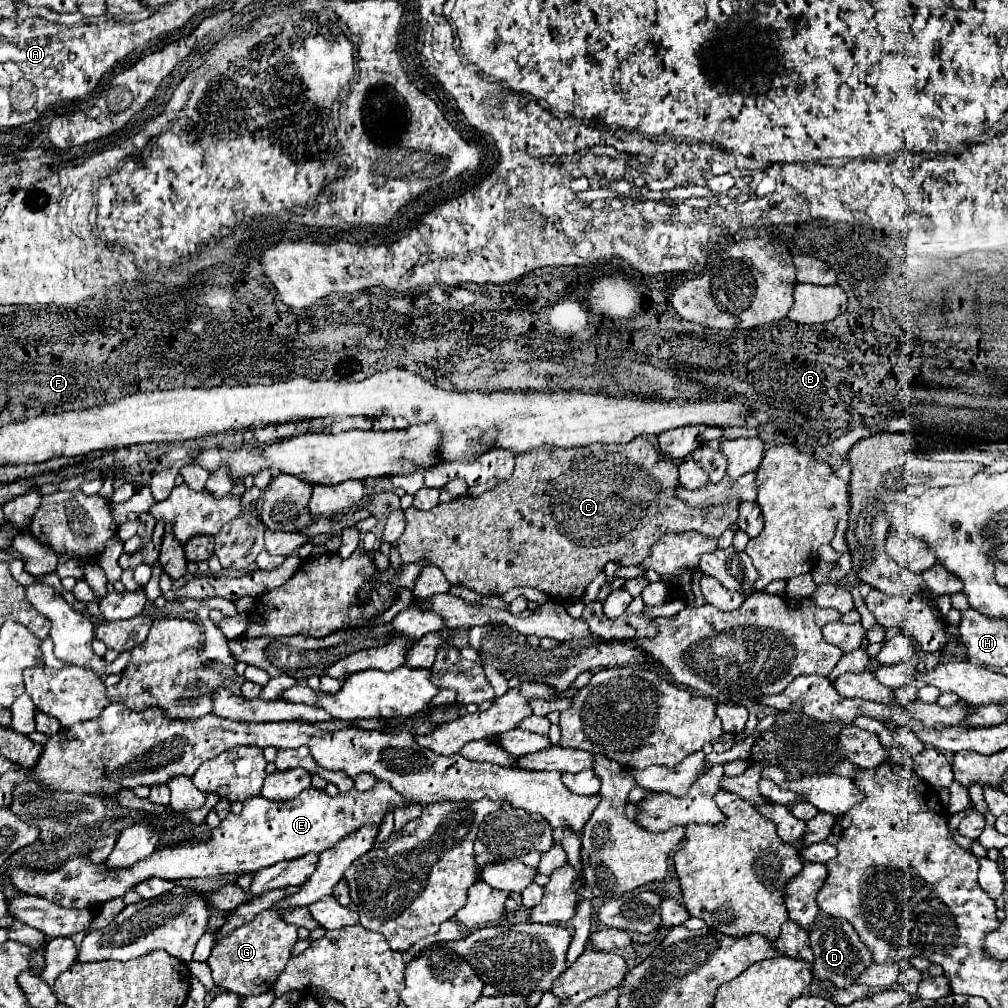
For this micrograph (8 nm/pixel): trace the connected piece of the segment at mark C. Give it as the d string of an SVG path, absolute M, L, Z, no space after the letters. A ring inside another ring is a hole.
M644 436L634 438L628 444L594 444L594 446L584 446L584 448L570 448L570 450L534 450L534 454L522 454L516 458L516 468L514 474L510 476L510 480L502 482L500 486L496 486L494 490L484 492L478 498L468 498L462 496L458 500L452 500L448 504L440 504L432 510L416 510L416 508L408 508L404 512L404 520L406 520L406 530L404 534L398 538L396 548L400 552L402 564L410 564L410 562L430 562L434 566L438 566L446 580L452 586L466 586L482 596L504 596L510 588L516 586L532 586L536 590L546 592L550 598L560 598L560 604L570 604L582 598L586 586L596 578L598 572L604 570L604 566L610 560L618 560L622 562L622 566L636 566L638 562L642 562L642 558L646 558L646 552L650 552L650 546L668 532L686 532L686 530L696 530L702 532L706 536L718 538L732 522L736 522L738 516L738 502L732 502L724 508L710 508L710 510L700 510L700 508L690 508L682 502L678 502L672 496L672 488L678 484L678 464L670 458L666 458L666 454L662 454L654 444L650 444Z

